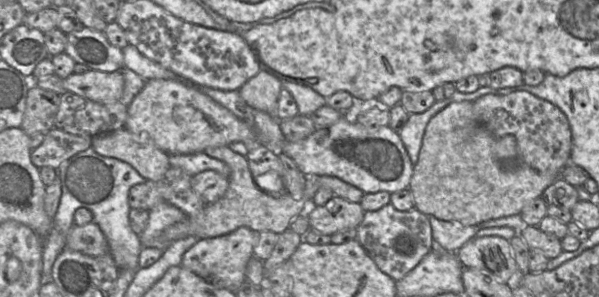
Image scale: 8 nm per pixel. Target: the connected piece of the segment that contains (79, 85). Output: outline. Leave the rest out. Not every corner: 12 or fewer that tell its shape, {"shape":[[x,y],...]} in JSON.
{"shape":[[89,70],[63,80],[66,91],[99,103],[119,101],[121,71]]}

